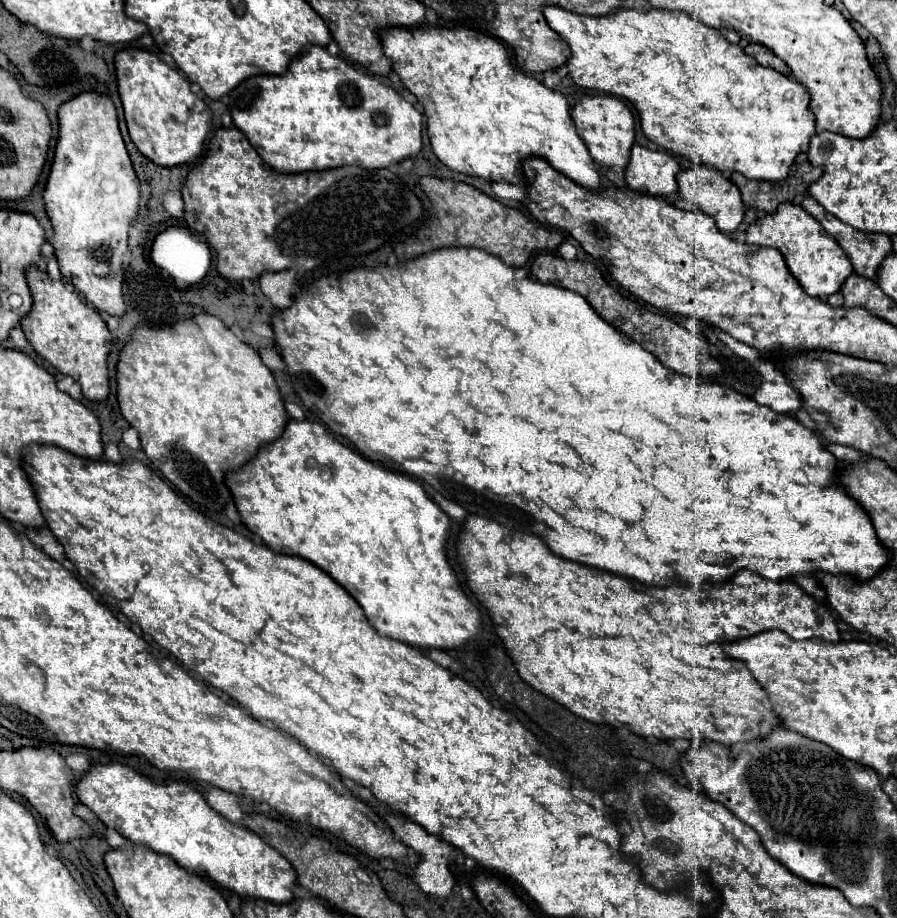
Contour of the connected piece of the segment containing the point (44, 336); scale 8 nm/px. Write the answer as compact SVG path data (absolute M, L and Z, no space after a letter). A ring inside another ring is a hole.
M30 267L26 271L26 279L34 297L32 313L22 319L22 331L26 339L42 359L54 365L60 373L78 381L86 399L104 401L110 393L108 353L112 349L112 335L100 313L88 307L88 303L78 297L68 281L54 281L38 267Z

